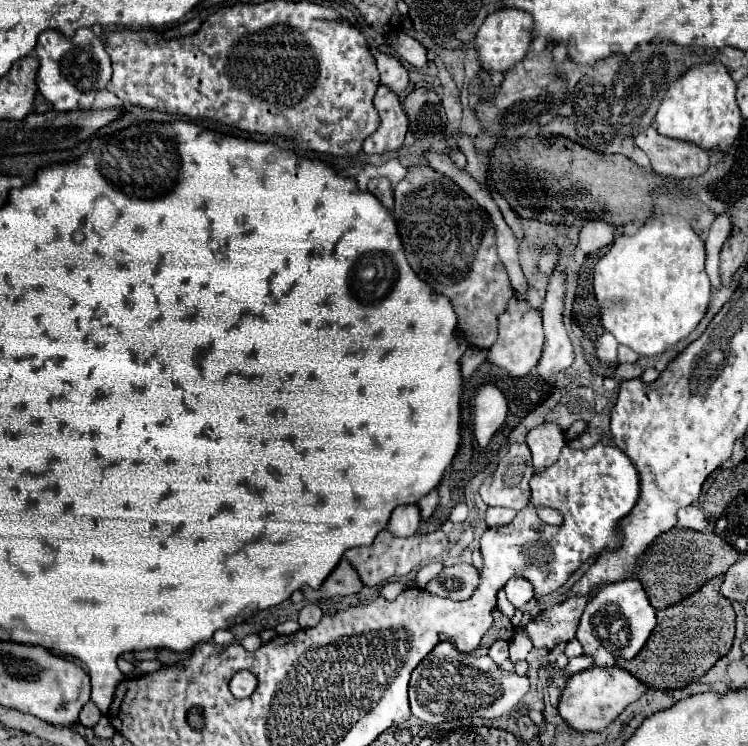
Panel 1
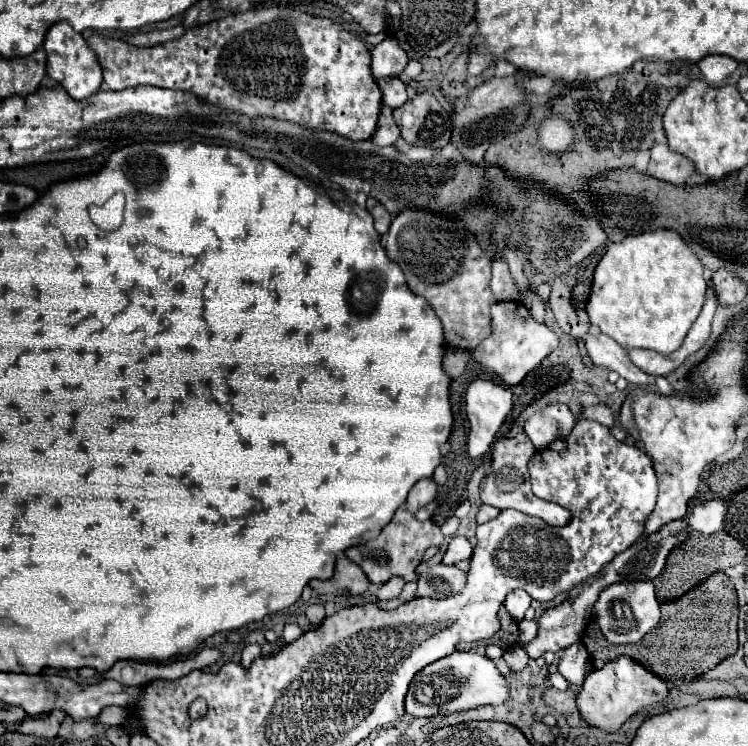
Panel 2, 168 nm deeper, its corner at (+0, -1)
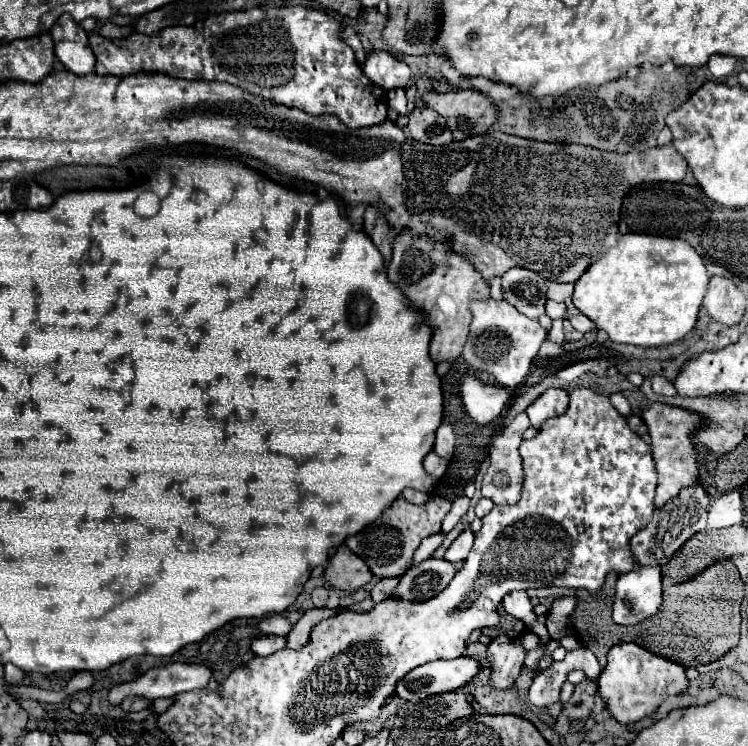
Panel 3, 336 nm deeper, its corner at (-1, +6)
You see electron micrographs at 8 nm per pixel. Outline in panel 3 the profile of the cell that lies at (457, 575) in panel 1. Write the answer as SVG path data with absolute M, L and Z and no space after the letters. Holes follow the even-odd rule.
M429 558L417 566L411 566L407 574L399 580L393 596L397 600L411 600L411 602L425 602L437 596L455 576L455 566L447 560Z

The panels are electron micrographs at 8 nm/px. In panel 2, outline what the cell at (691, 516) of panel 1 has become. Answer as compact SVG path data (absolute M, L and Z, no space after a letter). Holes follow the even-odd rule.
M706 501L706 503L694 505L686 515L688 527L704 535L718 533L724 529L724 513L726 513L726 507L722 501Z

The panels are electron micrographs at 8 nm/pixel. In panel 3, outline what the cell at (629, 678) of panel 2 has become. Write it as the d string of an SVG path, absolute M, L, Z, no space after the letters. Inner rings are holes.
M617 644L609 652L609 660L605 670L601 672L599 680L599 696L605 700L613 718L621 724L639 722L645 716L657 712L657 708L665 702L667 696L683 694L689 688L689 680L685 676L685 668L665 660L637 644Z

